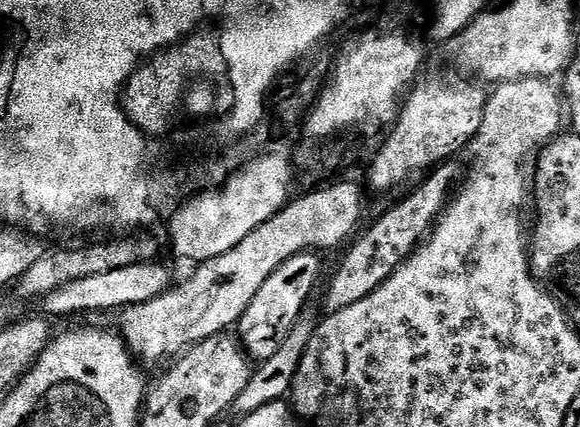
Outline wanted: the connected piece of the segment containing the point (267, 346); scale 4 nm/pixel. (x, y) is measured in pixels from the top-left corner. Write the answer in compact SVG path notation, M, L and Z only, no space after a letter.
M311 251L292 255L292 259L284 259L284 263L280 263L280 267L268 275L264 287L256 291L252 303L248 303L248 311L244 311L236 326L236 336L251 362L261 363L272 358L279 350L281 341L292 330L296 319L300 318L302 309L311 300L310 296L318 285L318 276L322 273L322 261L318 257L321 256Z

